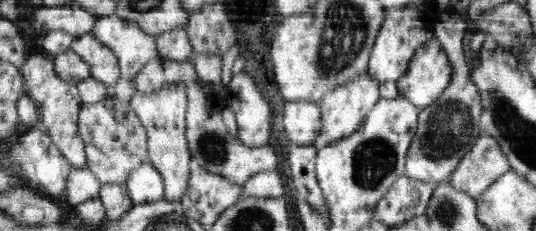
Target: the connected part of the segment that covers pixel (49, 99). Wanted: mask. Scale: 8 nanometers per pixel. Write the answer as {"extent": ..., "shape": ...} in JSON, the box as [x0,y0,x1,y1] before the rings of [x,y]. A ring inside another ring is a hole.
{"extent":[20,49,85,167],"shape":[[[41,49],[29,54],[20,72],[24,74],[24,92],[38,108],[41,128],[50,135],[72,167],[85,166],[84,141],[79,133],[79,111],[83,103],[77,85],[58,77],[52,56],[46,55]]]}

